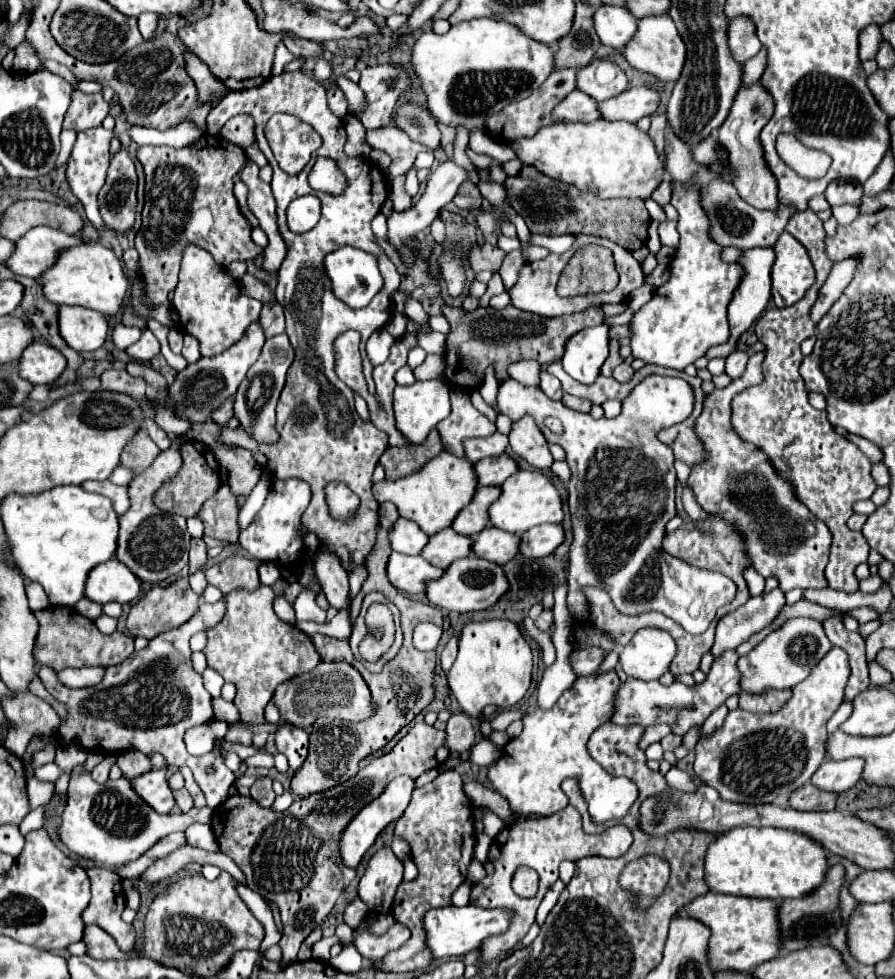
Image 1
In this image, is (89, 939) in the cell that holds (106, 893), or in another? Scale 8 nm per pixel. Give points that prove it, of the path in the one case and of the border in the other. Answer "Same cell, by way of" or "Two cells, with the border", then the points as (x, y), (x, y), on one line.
Two cells, with the border (86, 925), (98, 925), (115, 939), (123, 953), (133, 955)

